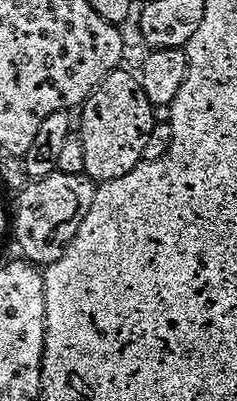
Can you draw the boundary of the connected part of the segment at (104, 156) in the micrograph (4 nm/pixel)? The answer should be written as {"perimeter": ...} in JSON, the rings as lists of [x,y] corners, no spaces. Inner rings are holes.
{"perimeter":[[[121,67],[109,73],[79,110],[78,137],[80,133],[80,149],[84,152],[82,169],[97,183],[118,179],[145,160],[148,140],[152,137],[154,107],[146,99],[139,76],[135,72],[127,73],[126,69]]]}

